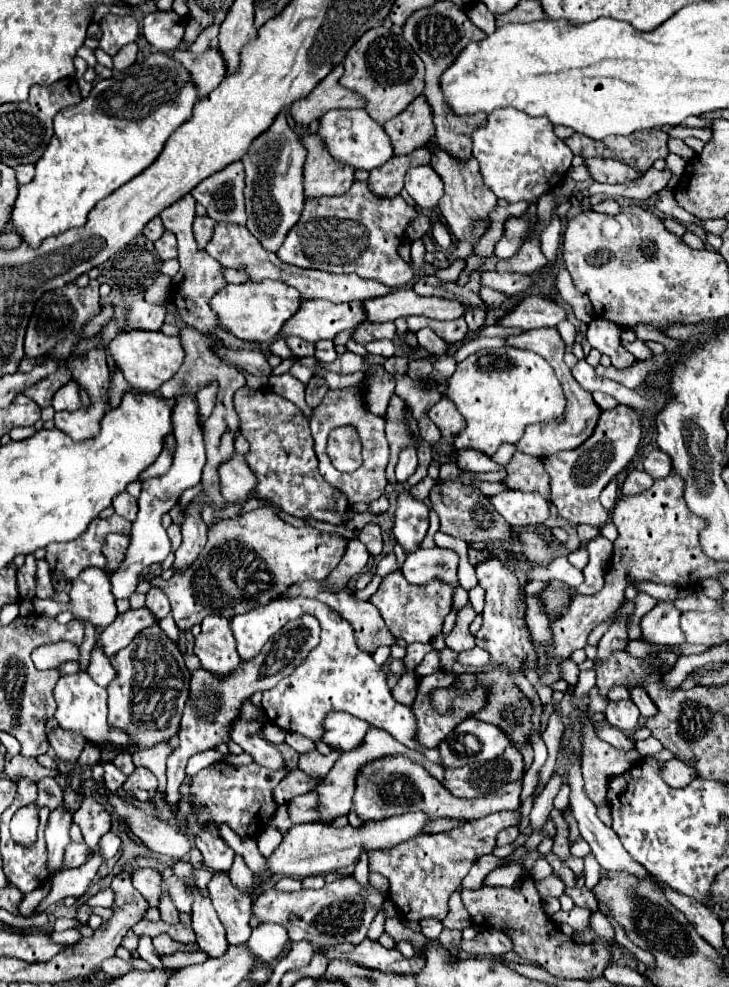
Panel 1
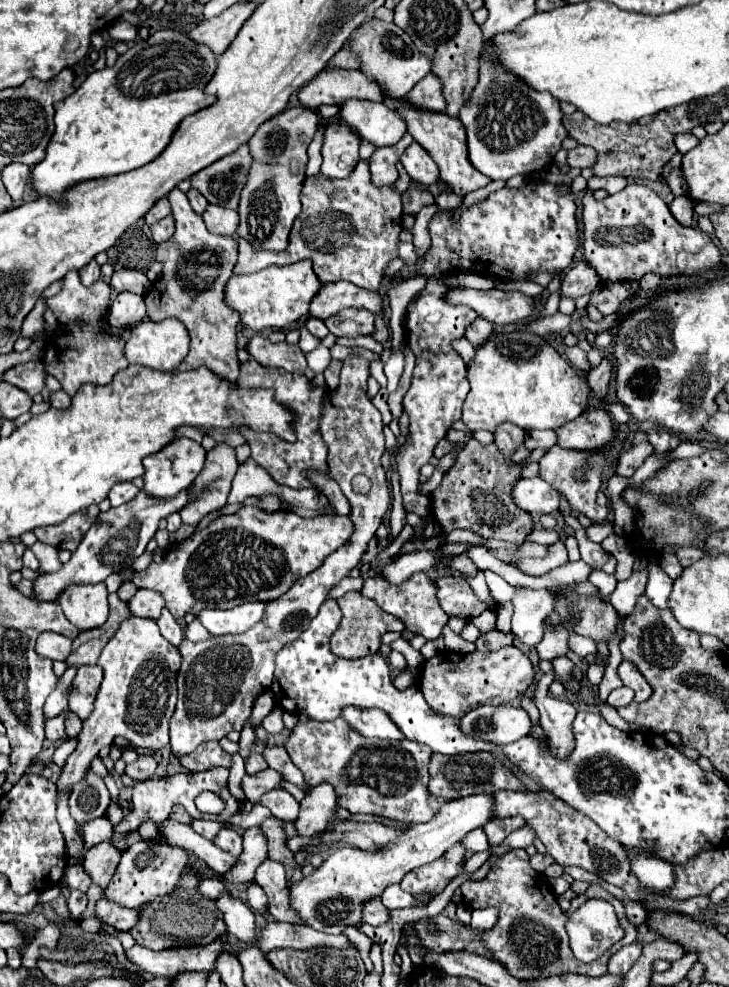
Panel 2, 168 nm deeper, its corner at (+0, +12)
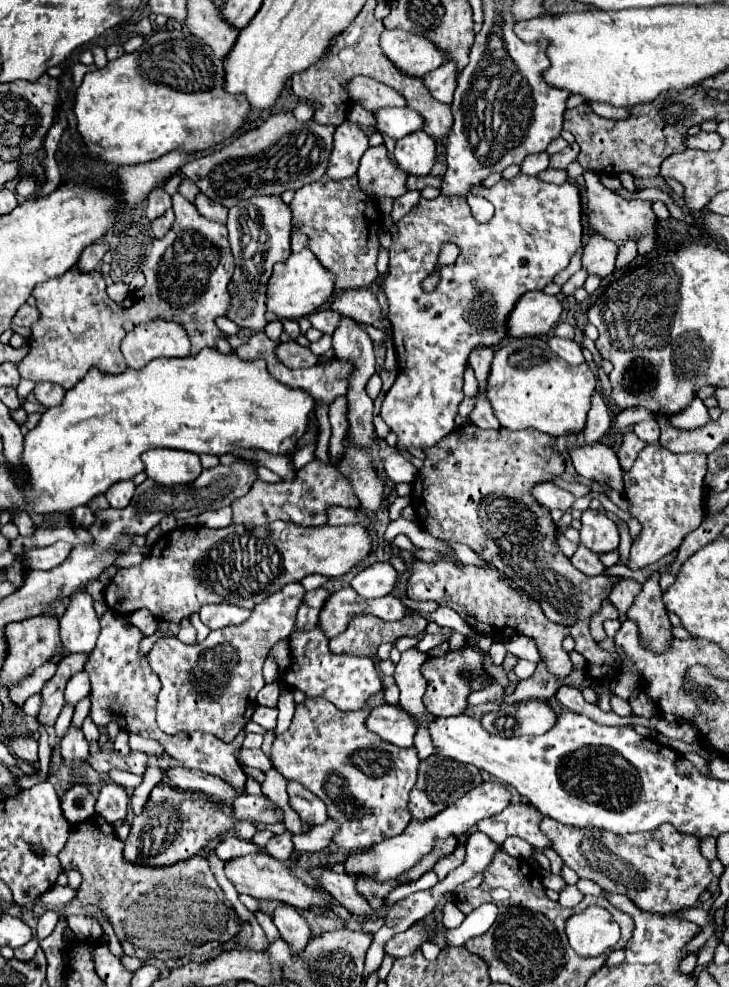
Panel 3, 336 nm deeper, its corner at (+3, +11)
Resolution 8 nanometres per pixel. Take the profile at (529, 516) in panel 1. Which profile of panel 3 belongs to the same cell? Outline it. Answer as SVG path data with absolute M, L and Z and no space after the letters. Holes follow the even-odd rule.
M543 482L543 484L537 484L533 488L533 496L539 500L541 506L553 510L553 508L559 508L559 510L569 510L575 502L575 496L565 490L565 488L559 488L557 484L553 482Z

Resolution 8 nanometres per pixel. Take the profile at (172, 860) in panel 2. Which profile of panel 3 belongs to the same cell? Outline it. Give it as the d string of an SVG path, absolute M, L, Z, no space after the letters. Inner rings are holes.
M159 782L151 790L143 812L133 816L131 832L125 840L123 854L127 862L147 864L147 866L169 866L191 858L193 854L201 852L211 840L227 832L235 832L235 836L251 840L257 828L247 822L235 822L209 796L181 792L169 786L167 782Z

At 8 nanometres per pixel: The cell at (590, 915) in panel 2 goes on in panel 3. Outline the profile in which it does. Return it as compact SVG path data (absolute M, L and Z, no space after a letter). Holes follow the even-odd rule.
M589 906L585 912L567 920L567 936L579 956L599 956L619 940L619 924L603 908Z

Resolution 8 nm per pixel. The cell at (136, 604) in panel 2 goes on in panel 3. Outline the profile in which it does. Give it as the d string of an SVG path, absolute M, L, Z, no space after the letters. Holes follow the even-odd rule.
M137 610L135 614L129 614L129 622L137 626L143 636L151 636L157 630L157 618L149 610Z

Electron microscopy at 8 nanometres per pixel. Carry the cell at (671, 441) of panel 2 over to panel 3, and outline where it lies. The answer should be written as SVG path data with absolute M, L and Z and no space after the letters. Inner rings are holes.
M655 420L637 422L637 424L633 426L633 432L635 432L641 440L645 440L645 442L649 442L649 444L659 442L659 426L657 426Z

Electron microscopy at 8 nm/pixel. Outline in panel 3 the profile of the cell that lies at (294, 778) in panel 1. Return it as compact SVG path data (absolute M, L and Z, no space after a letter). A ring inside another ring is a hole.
M171 764L171 766L165 768L165 776L167 776L167 782L169 782L171 786L175 786L175 788L195 790L195 792L213 796L215 800L235 800L235 798L239 796L239 794L237 794L227 782L223 782L221 778L203 774L203 772L199 772L199 770L189 770L189 768Z

